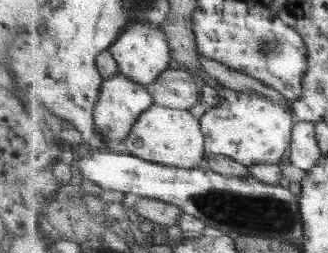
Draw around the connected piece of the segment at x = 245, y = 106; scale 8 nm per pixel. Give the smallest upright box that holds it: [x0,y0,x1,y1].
[201,86,295,167]

